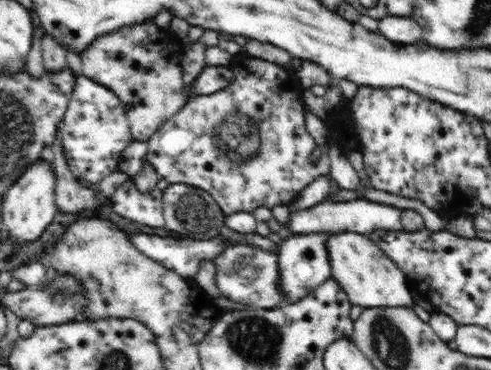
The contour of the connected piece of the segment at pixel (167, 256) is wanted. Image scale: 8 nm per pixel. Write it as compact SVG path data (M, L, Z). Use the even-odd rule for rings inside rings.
M143 233L130 235L129 239L144 255L190 280L198 273L202 261L212 261L229 246L221 234L208 241Z

